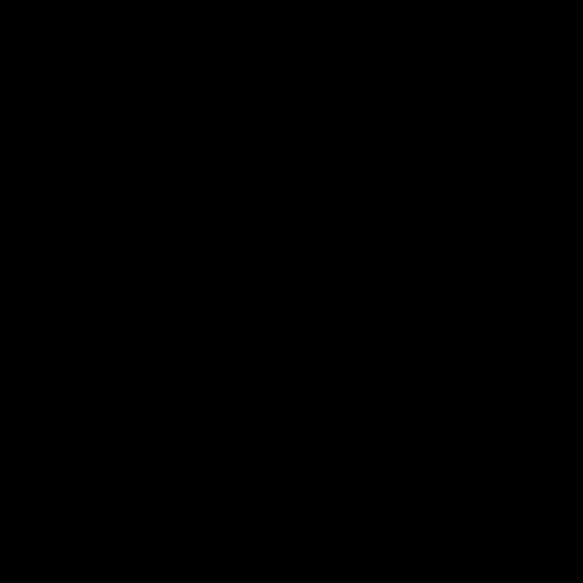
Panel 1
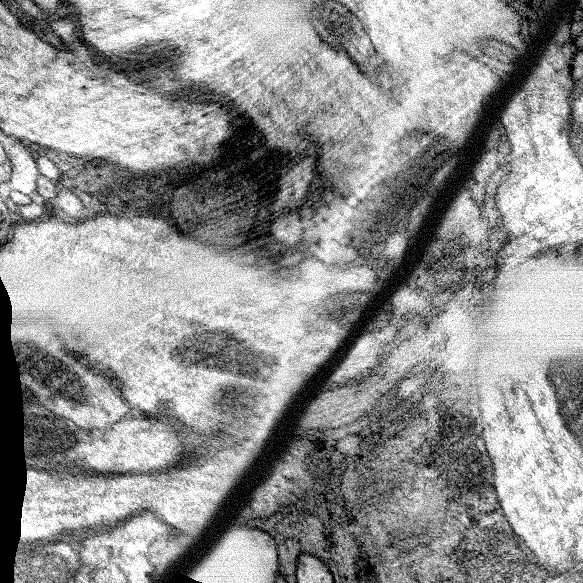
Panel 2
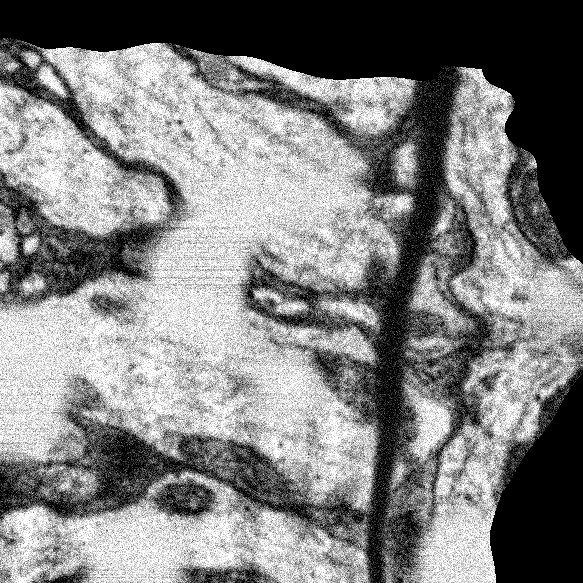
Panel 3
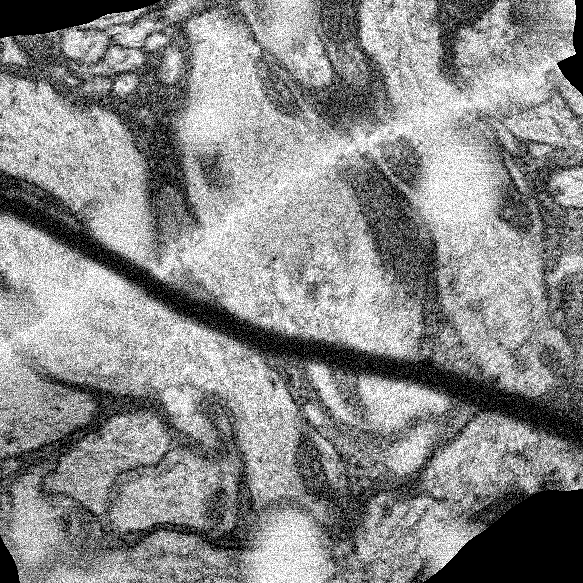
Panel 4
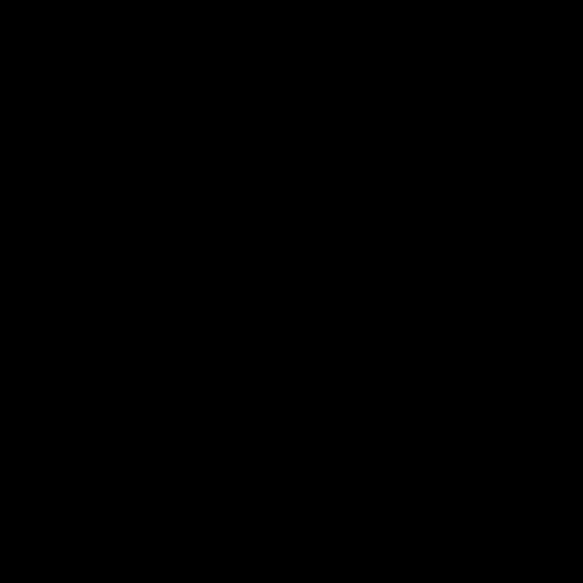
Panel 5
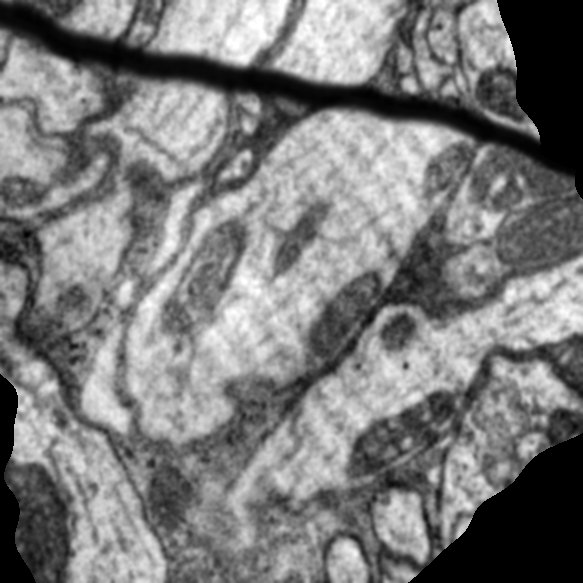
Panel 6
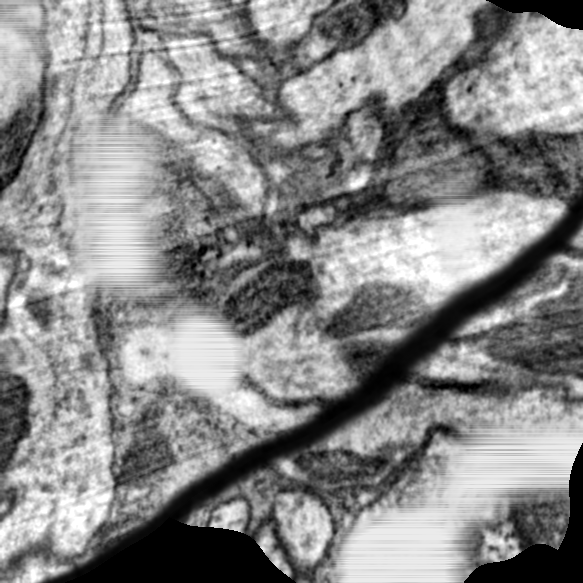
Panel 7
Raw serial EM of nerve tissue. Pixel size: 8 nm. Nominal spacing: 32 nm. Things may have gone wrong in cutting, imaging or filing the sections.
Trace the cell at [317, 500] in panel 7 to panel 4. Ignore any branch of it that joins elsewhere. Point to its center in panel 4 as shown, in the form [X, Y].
[581, 186]

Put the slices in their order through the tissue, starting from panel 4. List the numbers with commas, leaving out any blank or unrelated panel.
4, 3, 6, 2, 7

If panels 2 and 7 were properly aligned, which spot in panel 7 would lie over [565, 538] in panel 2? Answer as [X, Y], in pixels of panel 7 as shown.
[57, 528]

